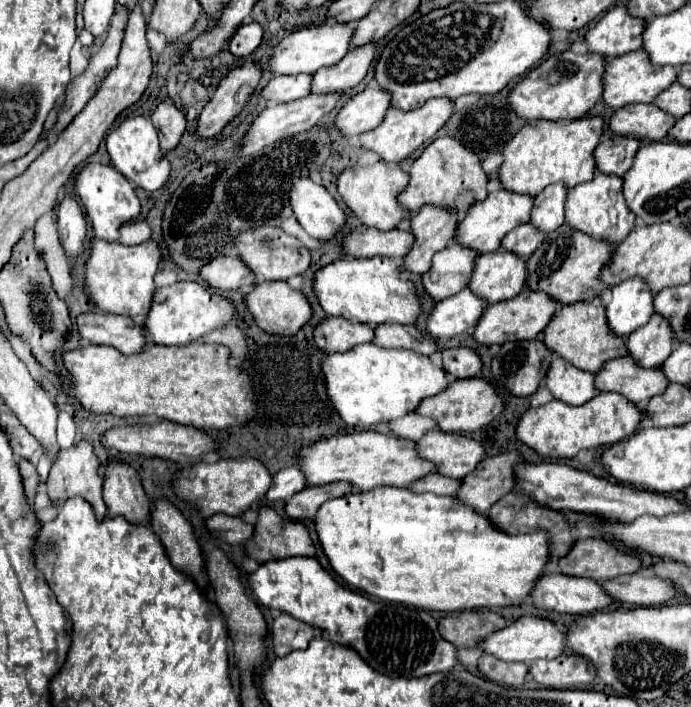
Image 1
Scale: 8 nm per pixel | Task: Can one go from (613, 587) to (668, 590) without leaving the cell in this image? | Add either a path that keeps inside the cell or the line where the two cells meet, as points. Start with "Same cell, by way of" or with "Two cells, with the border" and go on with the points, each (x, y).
Same cell, by way of (667, 589)

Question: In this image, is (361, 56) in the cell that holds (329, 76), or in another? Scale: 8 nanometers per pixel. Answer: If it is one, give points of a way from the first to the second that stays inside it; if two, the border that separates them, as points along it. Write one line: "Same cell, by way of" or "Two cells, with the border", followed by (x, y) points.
Same cell, by way of (346, 76)

